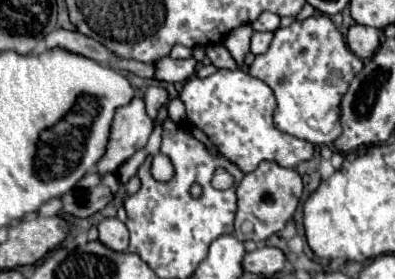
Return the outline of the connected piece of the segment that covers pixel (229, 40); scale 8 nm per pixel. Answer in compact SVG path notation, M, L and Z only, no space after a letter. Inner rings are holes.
M241 25L235 31L231 31L225 37L225 47L229 49L229 53L233 55L233 59L243 65L243 57L249 53L249 41L251 41L253 29L249 25Z

